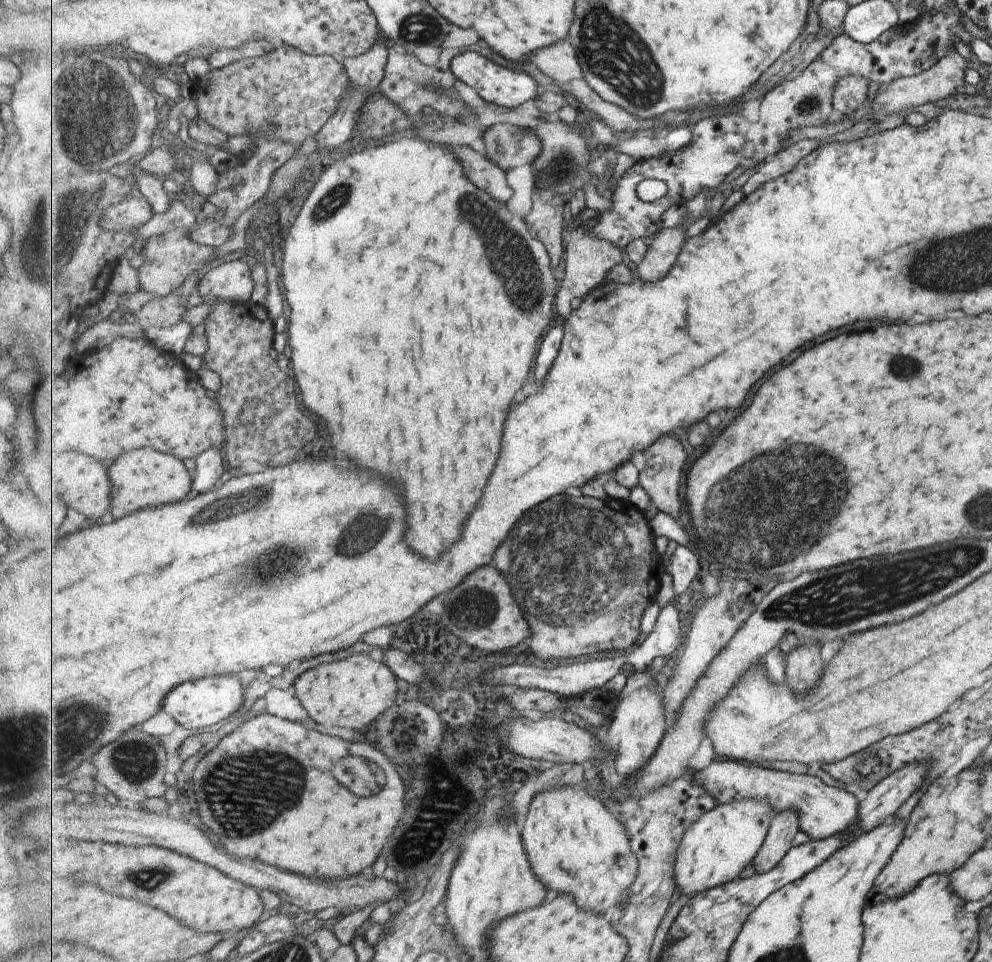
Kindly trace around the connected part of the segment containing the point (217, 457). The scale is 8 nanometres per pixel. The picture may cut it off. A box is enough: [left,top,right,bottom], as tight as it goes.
[191,447,227,496]

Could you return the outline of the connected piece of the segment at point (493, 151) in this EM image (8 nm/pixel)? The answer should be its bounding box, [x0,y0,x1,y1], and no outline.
[483,124,544,171]

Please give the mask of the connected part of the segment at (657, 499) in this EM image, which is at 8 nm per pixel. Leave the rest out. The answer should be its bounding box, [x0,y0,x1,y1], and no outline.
[640,436,689,518]

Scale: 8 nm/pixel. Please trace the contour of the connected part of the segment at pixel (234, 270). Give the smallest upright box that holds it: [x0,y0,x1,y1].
[198,259,254,302]

